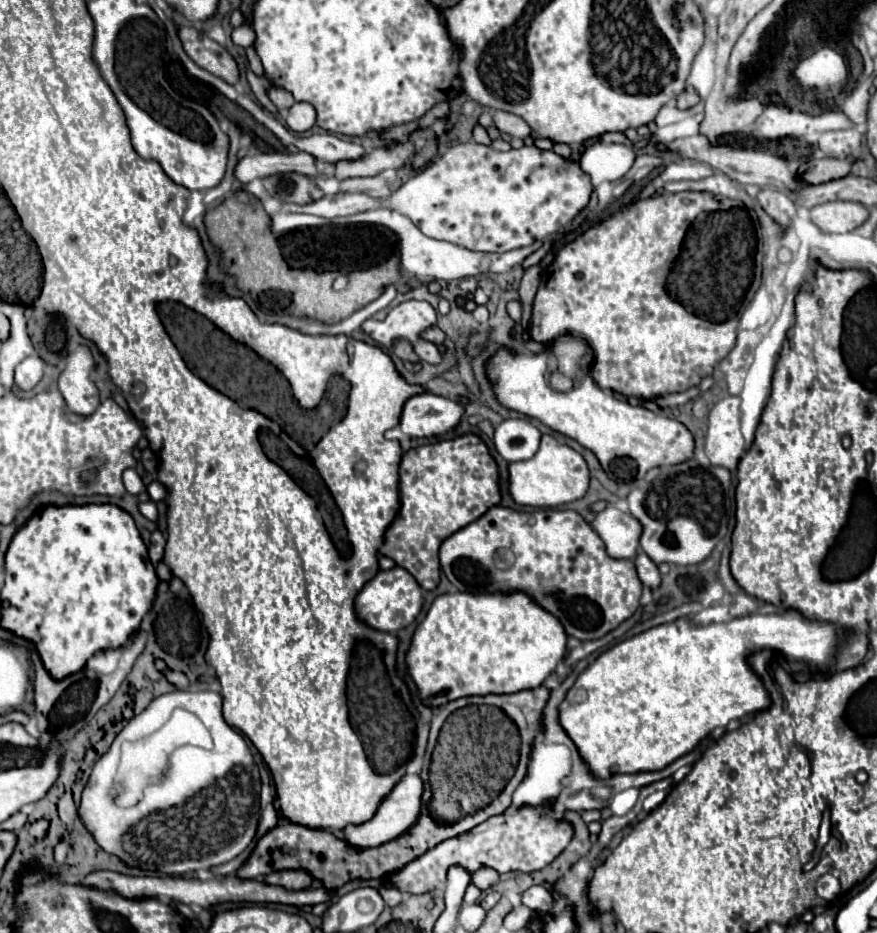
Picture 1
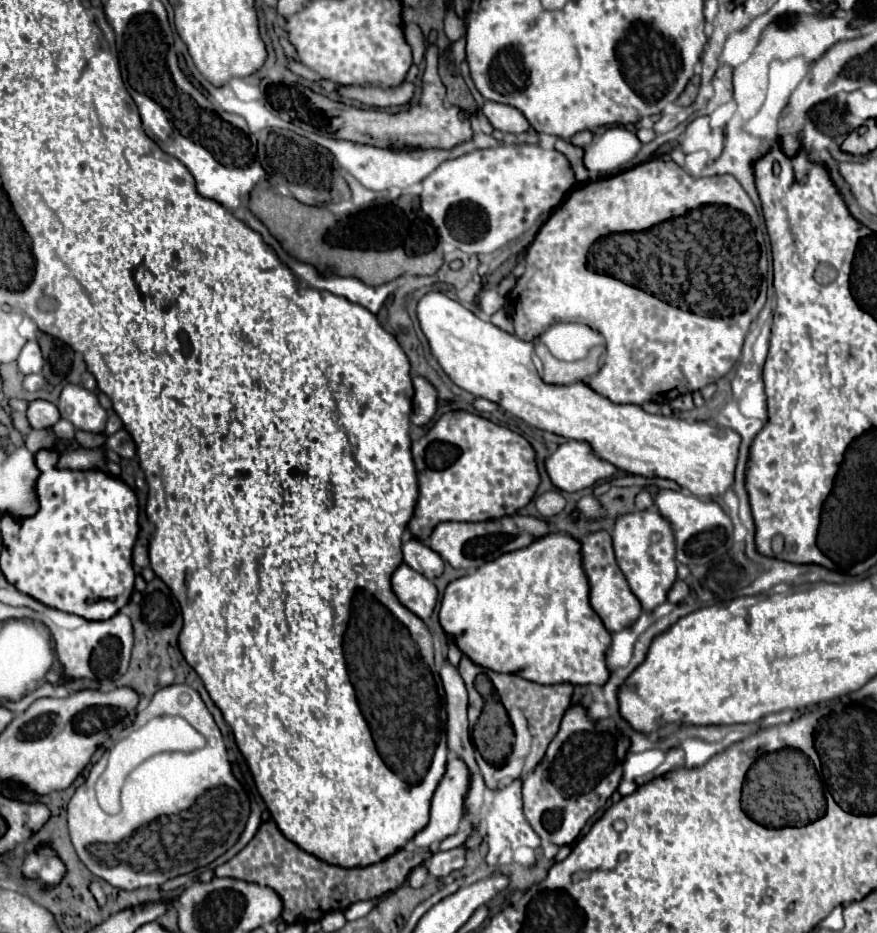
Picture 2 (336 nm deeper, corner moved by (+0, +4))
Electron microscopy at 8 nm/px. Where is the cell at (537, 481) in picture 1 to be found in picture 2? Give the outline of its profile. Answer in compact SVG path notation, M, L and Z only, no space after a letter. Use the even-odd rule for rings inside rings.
M566 441L546 461L546 471L552 483L562 491L580 491L592 487L598 479L612 477L618 469L600 459L590 443Z

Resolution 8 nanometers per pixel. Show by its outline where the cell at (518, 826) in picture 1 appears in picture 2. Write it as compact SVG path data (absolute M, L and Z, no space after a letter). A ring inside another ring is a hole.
M576 703L566 709L546 755L522 781L524 813L530 813L530 825L542 841L562 847L578 839L588 819L604 807L618 789L628 749L630 739L620 731L604 731L596 725L588 707Z

